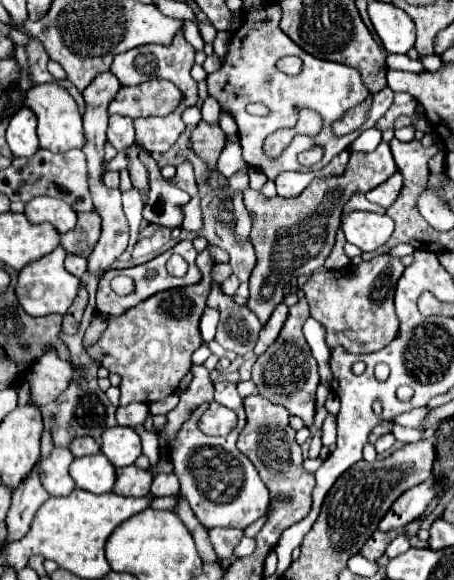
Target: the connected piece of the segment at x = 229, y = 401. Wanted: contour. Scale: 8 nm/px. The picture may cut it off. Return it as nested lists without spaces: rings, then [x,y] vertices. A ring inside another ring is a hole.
[[[218,383],[214,385],[214,401],[226,405],[228,409],[234,409],[234,413],[240,413],[240,423],[236,425],[234,435],[226,437],[206,437],[198,431],[198,419],[208,409],[208,403],[200,405],[192,417],[180,427],[176,437],[168,443],[170,461],[174,465],[174,475],[180,481],[180,491],[188,499],[194,515],[198,521],[206,527],[236,527],[246,529],[250,523],[260,519],[266,513],[266,507],[270,503],[268,491],[264,483],[258,477],[258,471],[250,463],[250,459],[240,453],[236,447],[238,433],[246,425],[246,413],[240,395],[236,393],[234,383]]]

